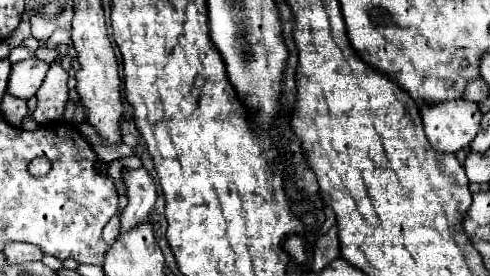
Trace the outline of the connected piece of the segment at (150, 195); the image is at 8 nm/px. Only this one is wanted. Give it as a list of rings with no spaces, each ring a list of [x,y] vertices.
[[[123,166],[123,180],[127,186],[129,204],[121,216],[121,234],[125,234],[127,230],[133,230],[133,226],[147,222],[157,198],[155,184],[145,168],[133,170]]]

